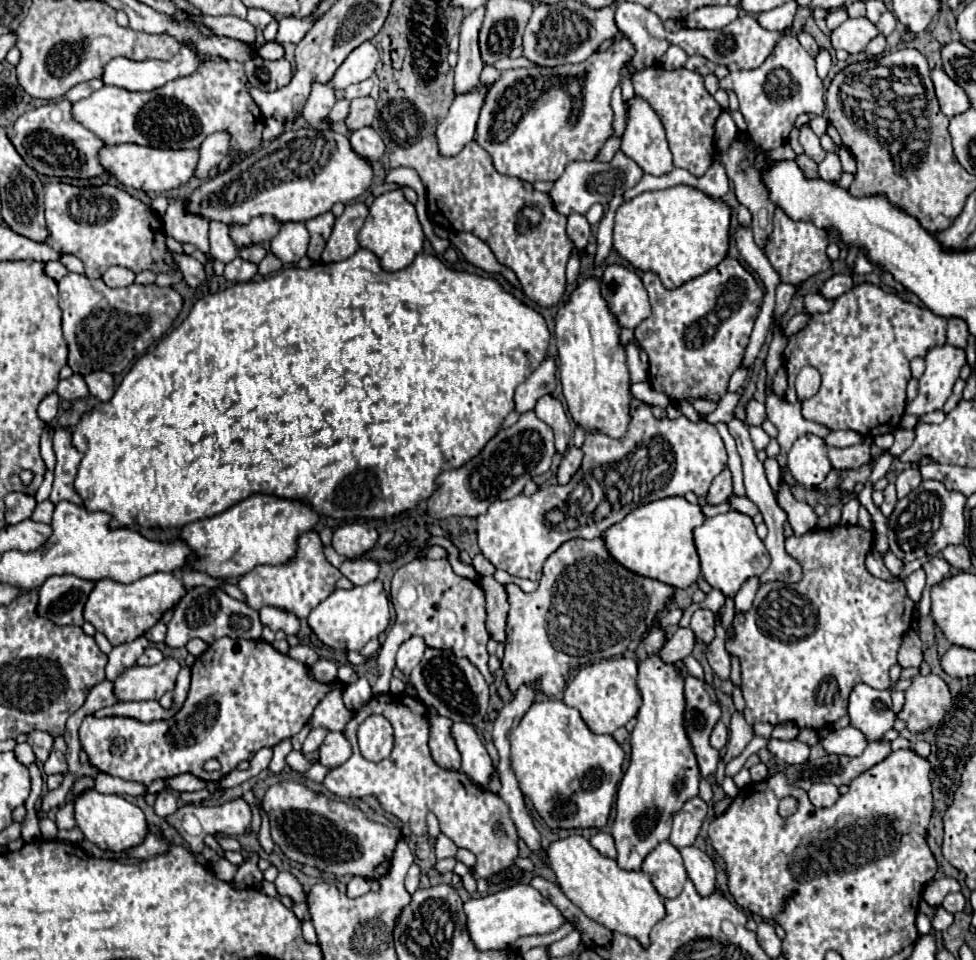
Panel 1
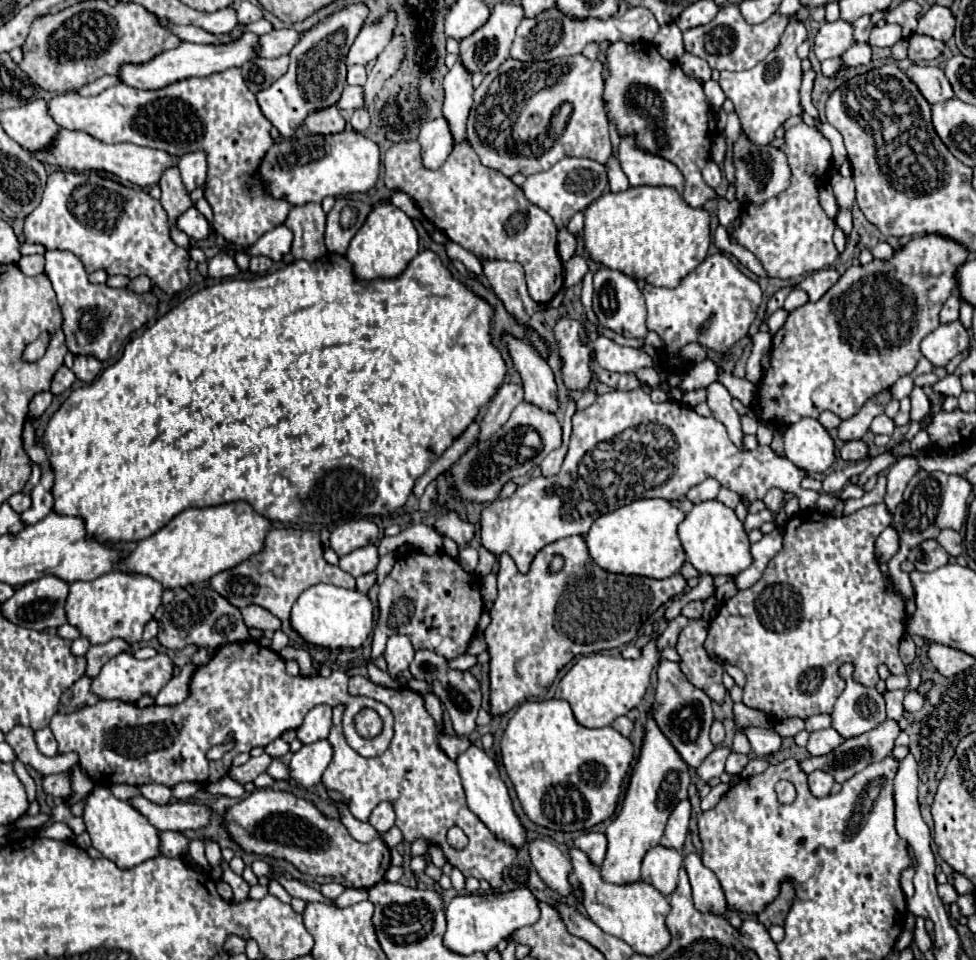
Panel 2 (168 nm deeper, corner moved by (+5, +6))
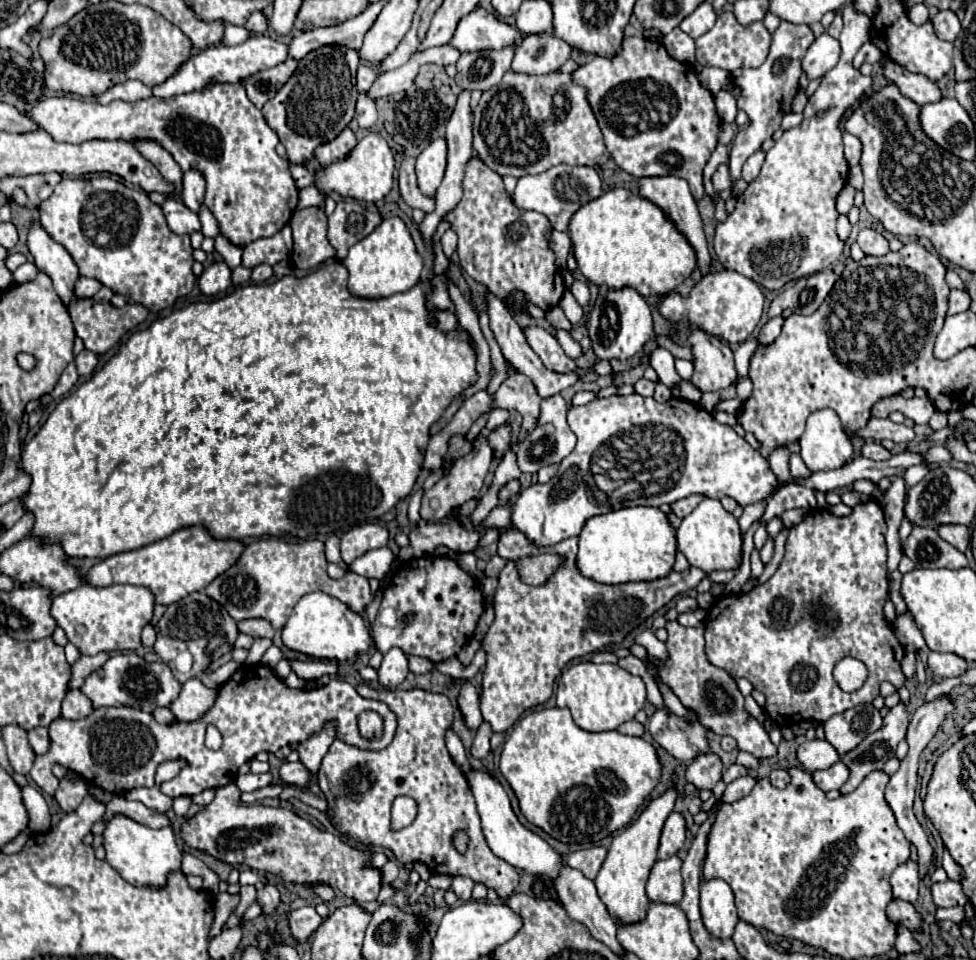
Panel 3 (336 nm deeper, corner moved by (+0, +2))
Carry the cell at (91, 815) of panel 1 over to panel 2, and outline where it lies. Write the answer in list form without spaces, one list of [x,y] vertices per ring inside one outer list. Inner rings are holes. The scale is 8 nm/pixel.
[[[106,786],[94,788],[94,792],[90,794],[90,798],[86,802],[82,818],[86,822],[86,830],[92,838],[92,846],[104,858],[112,860],[122,870],[130,870],[150,858],[160,856],[160,850],[158,850],[158,834],[160,832],[128,802],[118,800]]]

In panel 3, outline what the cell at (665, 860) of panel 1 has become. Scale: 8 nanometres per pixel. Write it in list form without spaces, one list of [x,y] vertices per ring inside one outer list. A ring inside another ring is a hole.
[[[671,856],[665,860],[657,860],[647,880],[647,898],[651,902],[677,904],[681,896],[683,896],[681,858]]]

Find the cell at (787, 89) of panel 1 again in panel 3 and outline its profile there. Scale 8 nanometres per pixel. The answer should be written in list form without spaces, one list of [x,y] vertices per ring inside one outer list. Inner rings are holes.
[[[781,22],[779,28],[773,32],[773,42],[767,60],[759,68],[741,68],[735,70],[733,82],[739,86],[741,94],[737,98],[737,108],[743,110],[749,116],[749,126],[741,128],[739,134],[733,140],[731,152],[729,152],[729,168],[731,176],[741,176],[741,166],[745,160],[755,154],[761,144],[773,136],[775,130],[781,128],[781,118],[791,110],[793,98],[799,90],[799,76],[801,76],[801,60],[807,52],[807,48],[813,44],[815,36],[807,24],[793,24],[793,22]]]

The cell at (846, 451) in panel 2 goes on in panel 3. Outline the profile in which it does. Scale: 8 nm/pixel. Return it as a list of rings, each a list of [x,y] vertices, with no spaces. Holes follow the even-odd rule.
[[[867,442],[867,444],[861,448],[861,456],[871,458],[871,460],[887,460],[887,458],[891,456],[891,452],[885,450],[879,442]]]

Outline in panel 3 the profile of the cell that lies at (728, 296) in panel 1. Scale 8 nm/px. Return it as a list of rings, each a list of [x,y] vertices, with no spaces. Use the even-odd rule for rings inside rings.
[[[719,270],[709,272],[701,280],[697,280],[687,296],[681,296],[677,292],[665,294],[657,310],[669,324],[689,322],[707,334],[725,340],[727,344],[741,344],[753,334],[761,320],[763,292],[753,280],[741,276],[739,272]]]

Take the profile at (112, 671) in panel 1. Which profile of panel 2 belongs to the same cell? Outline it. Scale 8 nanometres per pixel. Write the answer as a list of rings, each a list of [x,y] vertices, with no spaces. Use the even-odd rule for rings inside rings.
[[[114,638],[106,644],[98,644],[98,646],[90,646],[88,652],[84,654],[86,658],[86,676],[90,678],[96,678],[100,668],[116,654],[120,652],[126,652],[128,650],[128,644],[122,640],[122,638]]]

